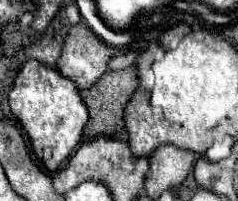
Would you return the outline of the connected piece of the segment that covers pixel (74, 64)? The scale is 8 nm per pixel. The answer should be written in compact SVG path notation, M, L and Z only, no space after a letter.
M78 23L68 31L56 67L78 87L90 87L104 75L112 57L114 47L102 43L84 23Z

